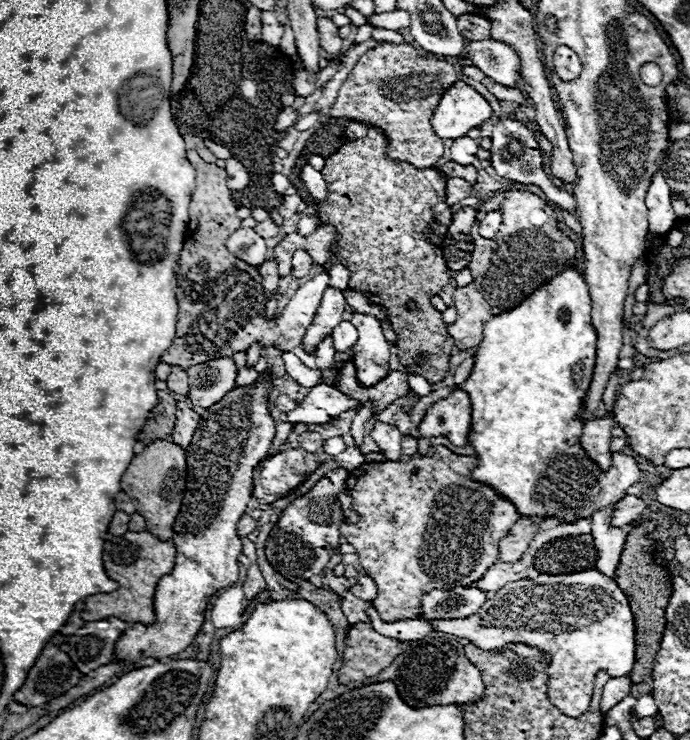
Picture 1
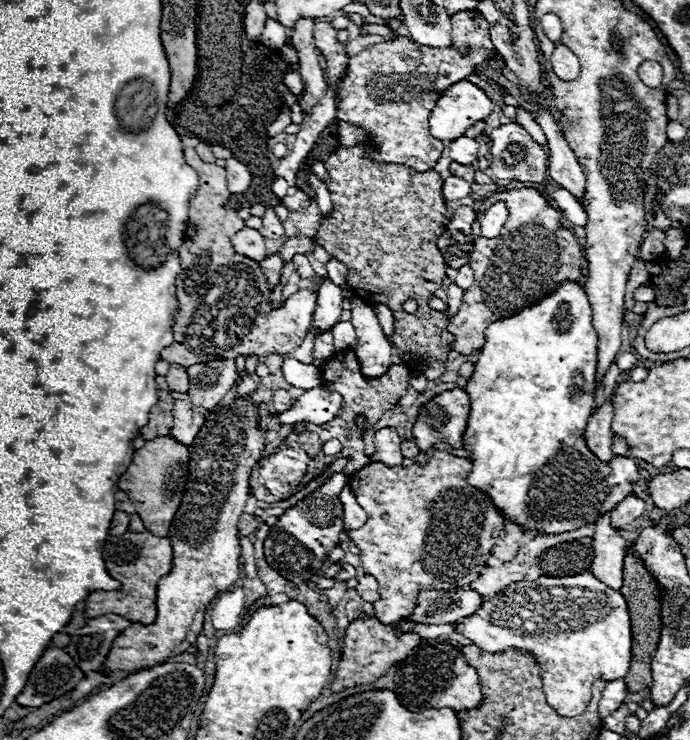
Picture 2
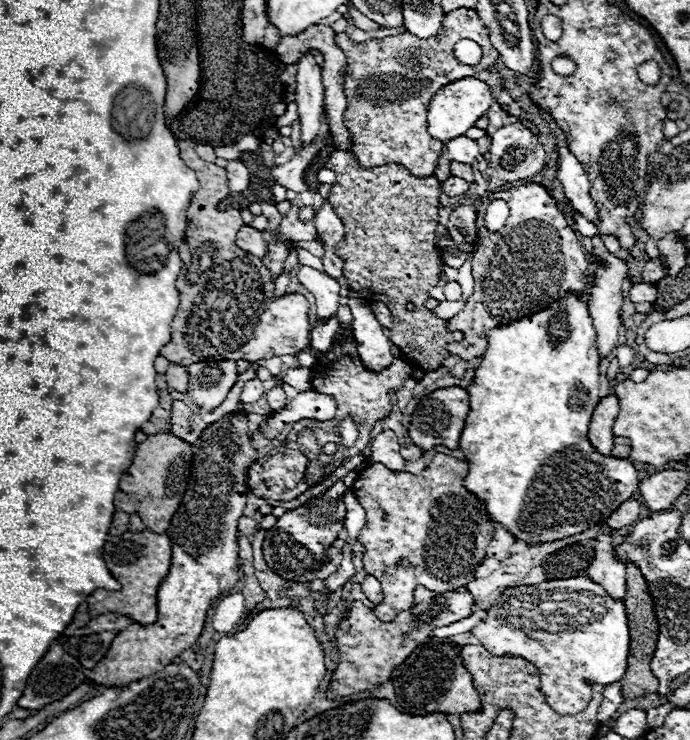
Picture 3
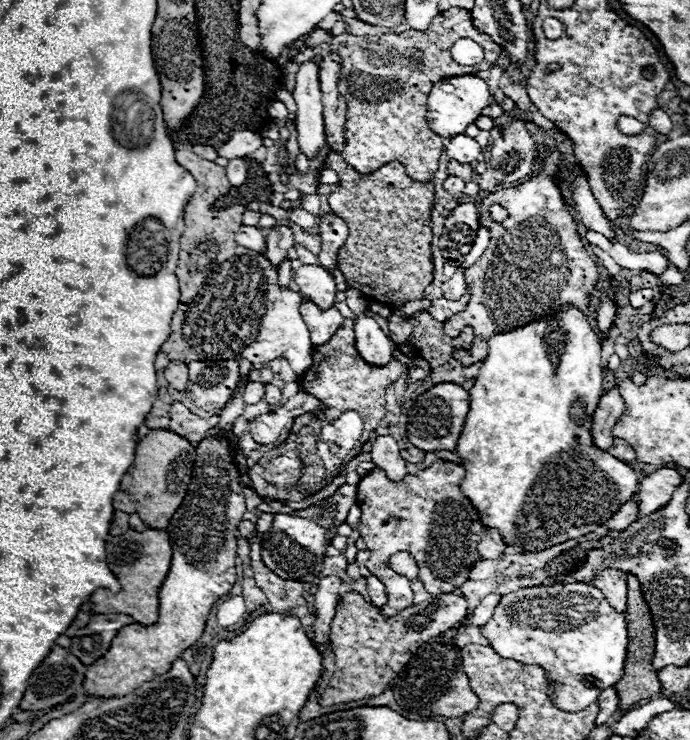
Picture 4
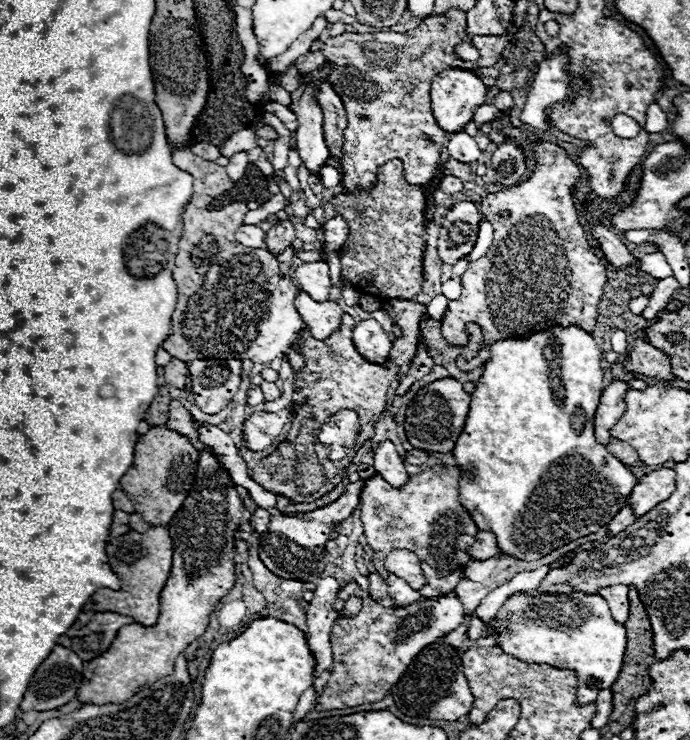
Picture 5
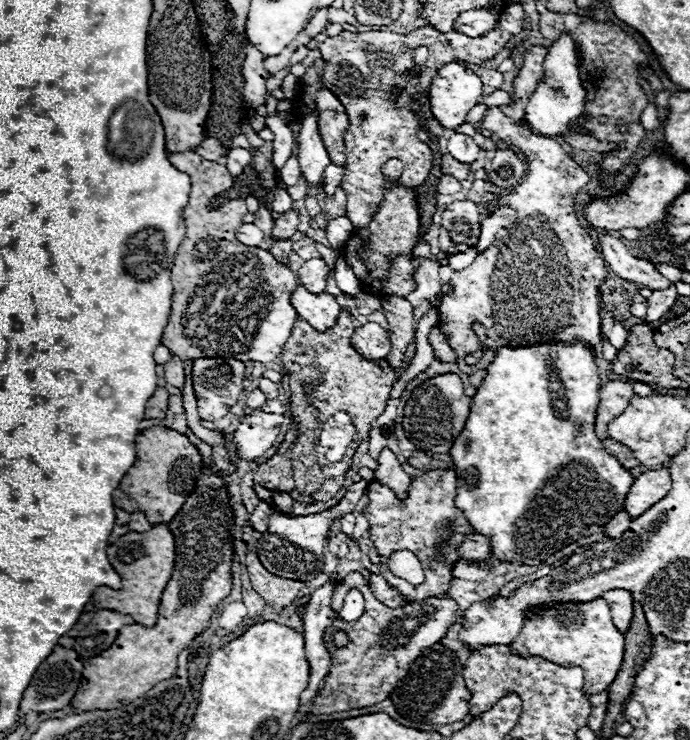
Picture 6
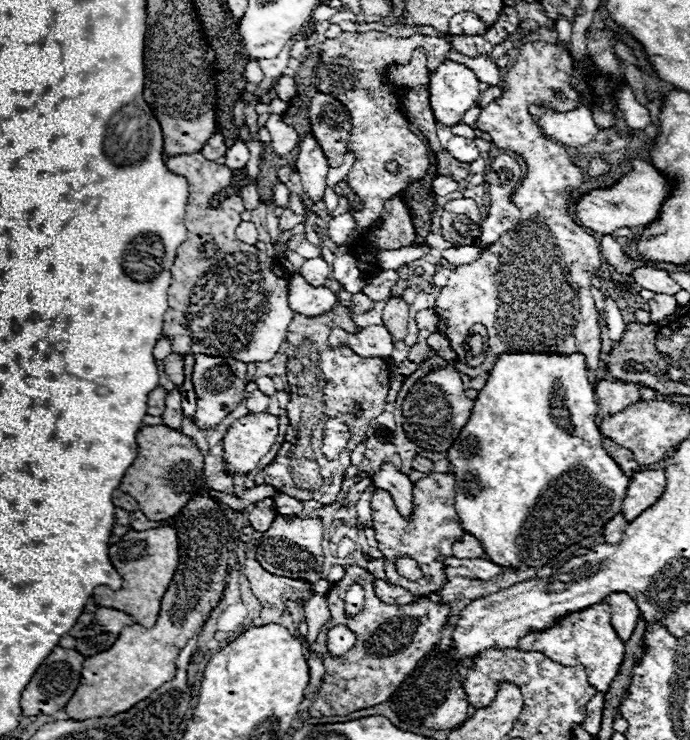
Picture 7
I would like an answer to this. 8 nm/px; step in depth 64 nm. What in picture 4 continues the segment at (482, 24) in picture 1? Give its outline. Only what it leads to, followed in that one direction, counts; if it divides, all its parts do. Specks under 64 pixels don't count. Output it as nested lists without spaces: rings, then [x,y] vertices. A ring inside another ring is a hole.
[[[452,8],[442,14],[438,14],[432,20],[432,28],[428,32],[418,34],[418,30],[406,30],[402,34],[382,34],[382,36],[352,36],[352,34],[340,34],[334,36],[330,42],[330,50],[336,50],[342,56],[342,72],[340,72],[340,94],[344,94],[348,110],[346,110],[346,138],[348,146],[342,152],[344,160],[350,162],[360,174],[370,174],[370,170],[378,170],[380,166],[388,162],[400,162],[406,168],[406,174],[412,180],[426,182],[434,178],[434,172],[438,168],[440,154],[444,150],[442,138],[436,136],[426,120],[426,102],[428,92],[432,86],[444,78],[454,78],[462,74],[476,74],[478,70],[488,70],[496,64],[500,56],[500,46],[492,42],[492,38],[484,32],[478,32],[470,10],[464,8]],[[458,38],[472,38],[484,48],[484,62],[476,66],[462,66],[456,64],[450,56],[450,48]]]

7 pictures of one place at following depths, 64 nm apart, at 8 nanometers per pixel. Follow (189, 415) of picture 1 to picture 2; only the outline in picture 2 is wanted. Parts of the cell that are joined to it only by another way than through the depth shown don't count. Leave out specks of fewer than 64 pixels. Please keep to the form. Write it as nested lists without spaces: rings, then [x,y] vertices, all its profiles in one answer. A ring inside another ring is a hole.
[[[174,400],[174,426],[172,426],[171,436],[174,440],[186,444],[192,444],[196,437],[196,432],[199,432],[202,422],[205,420],[205,415],[195,413],[188,404],[183,400]]]

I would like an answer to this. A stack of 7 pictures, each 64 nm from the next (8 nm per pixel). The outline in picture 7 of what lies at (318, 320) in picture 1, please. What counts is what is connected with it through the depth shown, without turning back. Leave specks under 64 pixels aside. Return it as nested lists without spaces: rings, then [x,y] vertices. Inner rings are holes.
[[[318,256],[318,258],[310,258],[310,260],[306,260],[304,264],[302,264],[302,268],[300,268],[300,276],[310,284],[310,286],[324,286],[324,282],[326,282],[326,278],[328,278],[328,274],[330,274],[330,266],[328,266],[328,262],[322,258],[322,256]]]

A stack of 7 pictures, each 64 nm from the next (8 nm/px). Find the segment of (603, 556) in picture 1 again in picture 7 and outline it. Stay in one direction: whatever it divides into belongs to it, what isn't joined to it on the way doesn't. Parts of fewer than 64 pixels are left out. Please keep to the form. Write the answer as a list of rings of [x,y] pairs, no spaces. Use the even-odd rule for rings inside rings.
[[[622,592],[608,594],[604,598],[604,602],[608,602],[612,606],[612,626],[620,634],[620,638],[624,638],[624,642],[626,642],[638,620],[636,602],[632,598],[628,598],[628,594],[622,594]]]

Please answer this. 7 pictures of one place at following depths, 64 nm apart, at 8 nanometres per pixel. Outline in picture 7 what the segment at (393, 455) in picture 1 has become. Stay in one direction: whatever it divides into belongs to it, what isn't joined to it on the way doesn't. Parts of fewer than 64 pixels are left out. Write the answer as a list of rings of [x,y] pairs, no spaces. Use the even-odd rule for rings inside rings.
[[[384,462],[380,472],[372,476],[372,482],[374,482],[374,486],[384,488],[384,490],[388,490],[392,494],[392,498],[396,502],[396,508],[406,518],[412,514],[410,508],[412,508],[412,488],[414,488],[414,484],[392,462]]]

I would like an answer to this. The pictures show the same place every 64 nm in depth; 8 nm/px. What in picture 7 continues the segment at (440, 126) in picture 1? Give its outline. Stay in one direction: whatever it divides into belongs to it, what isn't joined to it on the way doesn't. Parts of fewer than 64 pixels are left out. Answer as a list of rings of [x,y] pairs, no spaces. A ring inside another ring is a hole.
[[[444,62],[430,76],[428,92],[436,122],[454,126],[462,122],[466,110],[478,104],[480,80],[476,74],[458,62]]]

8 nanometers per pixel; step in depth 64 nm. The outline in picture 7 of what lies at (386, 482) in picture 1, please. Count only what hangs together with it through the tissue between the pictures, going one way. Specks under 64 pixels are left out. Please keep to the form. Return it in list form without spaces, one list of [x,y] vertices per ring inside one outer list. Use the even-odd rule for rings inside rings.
[[[430,472],[426,478],[414,482],[414,490],[412,490],[412,516],[410,520],[404,518],[396,506],[392,496],[382,490],[382,488],[374,488],[372,490],[372,528],[374,528],[374,538],[378,540],[378,550],[384,556],[384,572],[386,572],[386,580],[390,584],[396,584],[408,592],[412,592],[412,596],[422,598],[428,596],[432,592],[438,592],[446,580],[446,558],[452,556],[452,546],[466,534],[460,518],[456,514],[454,508],[454,488],[456,488],[456,478],[454,474],[440,474],[440,472]],[[398,556],[410,556],[418,562],[420,570],[422,570],[422,578],[418,582],[410,582],[406,578],[400,578],[400,574],[396,574],[394,570],[394,560]]]

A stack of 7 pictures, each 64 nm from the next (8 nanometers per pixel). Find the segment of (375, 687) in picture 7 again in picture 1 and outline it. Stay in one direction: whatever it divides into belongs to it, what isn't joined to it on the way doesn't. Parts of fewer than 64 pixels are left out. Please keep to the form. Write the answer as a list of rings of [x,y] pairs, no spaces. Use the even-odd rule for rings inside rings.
[[[458,586],[456,590],[436,590],[426,594],[422,598],[422,618],[466,618],[476,614],[488,600],[486,592],[476,586]],[[368,622],[354,624],[348,630],[348,640],[346,640],[346,648],[344,648],[344,662],[342,662],[342,668],[338,670],[338,680],[342,684],[354,682],[354,680],[362,682],[362,680],[378,674],[380,670],[384,670],[386,666],[390,666],[390,662],[398,654],[404,652],[404,646],[406,646],[406,642],[398,642],[398,640],[392,640],[392,638],[386,638],[386,636],[374,632]]]

